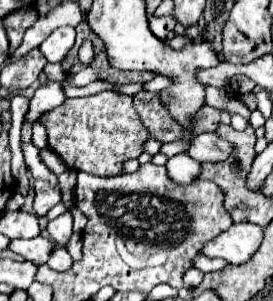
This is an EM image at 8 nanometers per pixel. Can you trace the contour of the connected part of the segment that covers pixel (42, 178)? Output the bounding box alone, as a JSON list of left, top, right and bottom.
[21,143,61,215]

